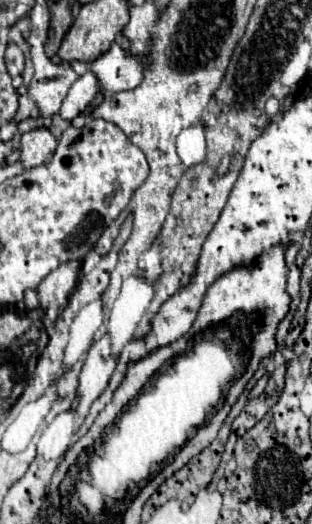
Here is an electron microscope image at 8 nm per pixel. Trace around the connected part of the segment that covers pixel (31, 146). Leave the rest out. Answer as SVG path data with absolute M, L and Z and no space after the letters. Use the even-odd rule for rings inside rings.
M34 128L30 132L24 132L20 138L20 162L24 168L34 168L44 162L50 162L54 150L56 150L56 138L48 128Z

